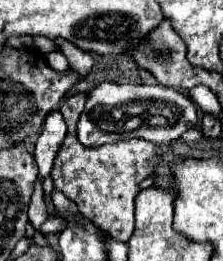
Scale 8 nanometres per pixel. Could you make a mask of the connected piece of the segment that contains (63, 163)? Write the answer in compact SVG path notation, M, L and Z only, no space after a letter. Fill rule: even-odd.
M72 93L60 105L60 113L68 131L56 153L50 173L54 179L54 189L62 191L72 203L76 203L80 213L92 219L92 223L96 223L96 227L100 227L112 239L128 241L134 231L134 199L140 193L140 183L154 173L162 157L162 149L146 139L108 143L102 147L84 147L76 139L76 119L80 119L84 103L86 93Z

